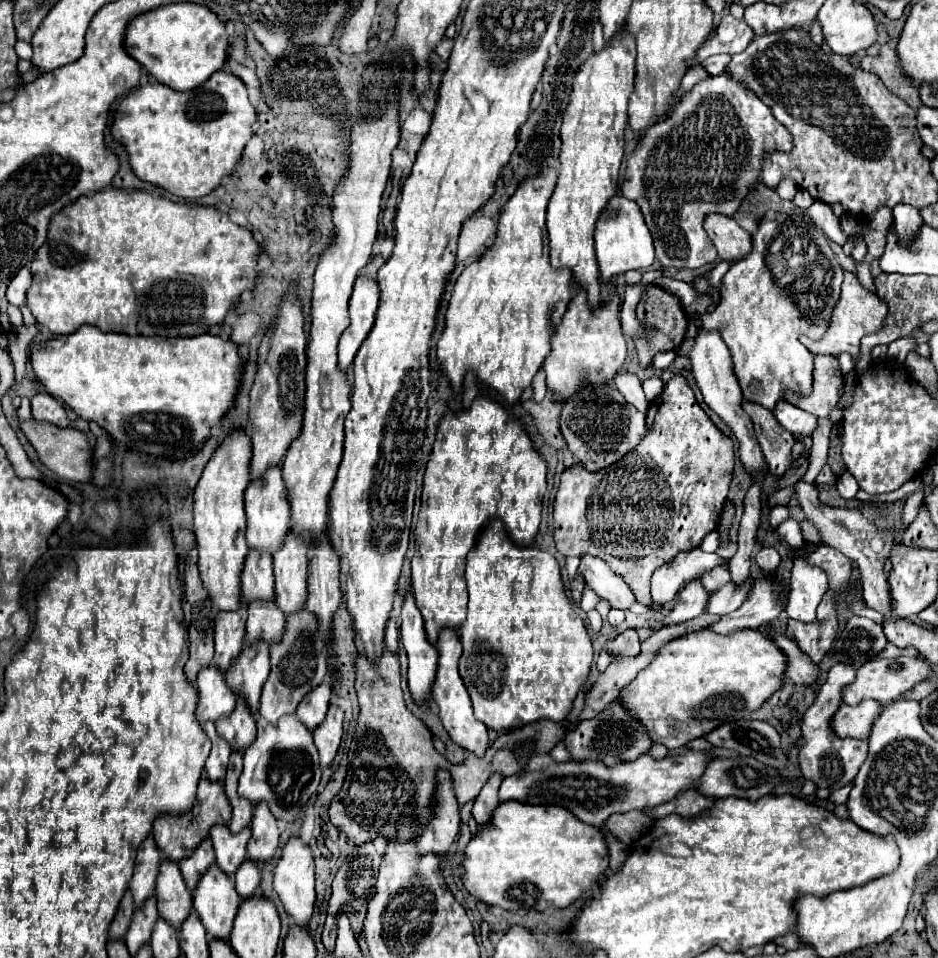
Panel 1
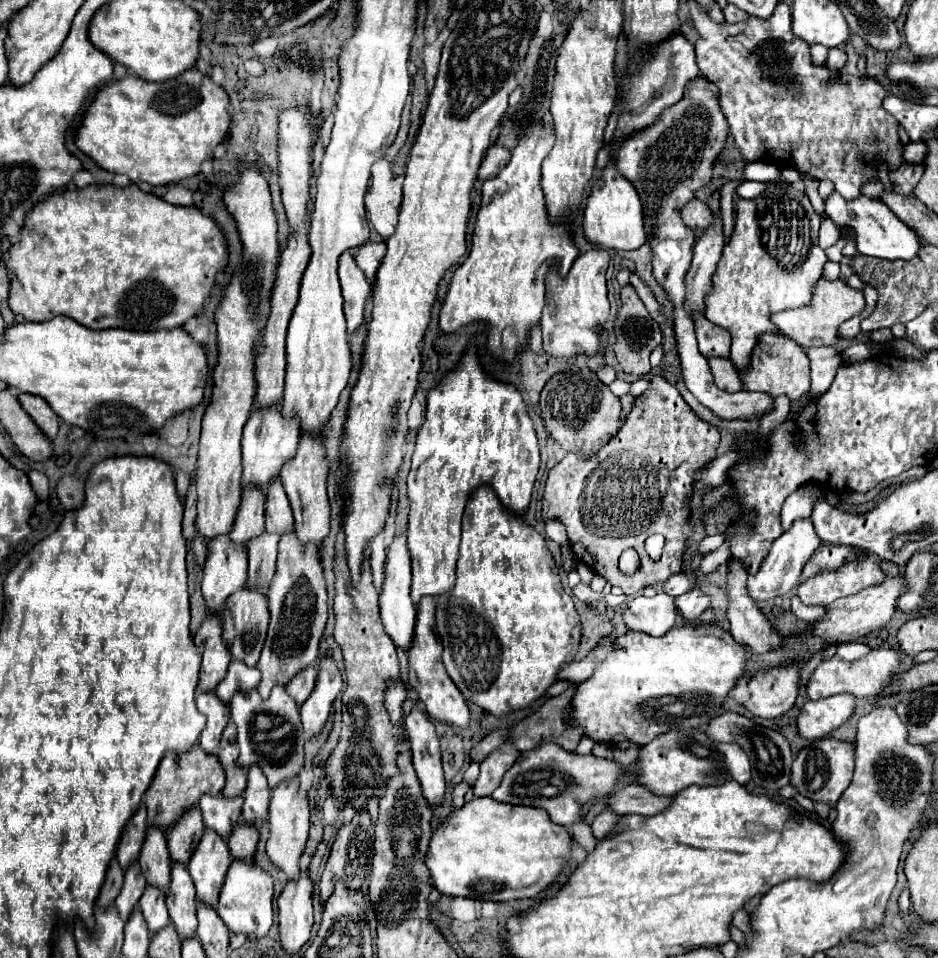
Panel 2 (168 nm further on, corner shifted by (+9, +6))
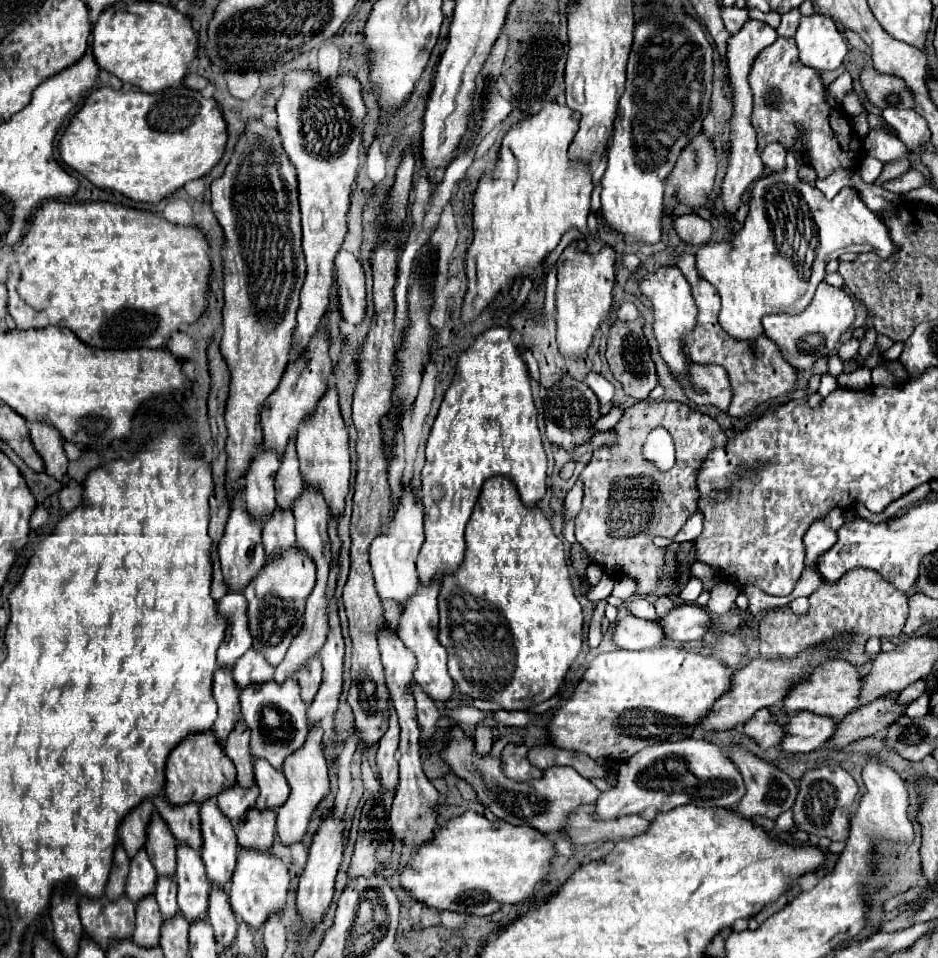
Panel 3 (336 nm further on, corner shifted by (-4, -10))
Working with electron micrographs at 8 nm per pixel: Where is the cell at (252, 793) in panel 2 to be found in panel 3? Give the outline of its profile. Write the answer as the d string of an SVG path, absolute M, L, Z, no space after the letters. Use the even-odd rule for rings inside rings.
M256 760L254 778L260 788L256 808L276 812L276 808L280 808L288 800L288 794L290 794L290 786L286 784L284 774L270 768L270 764L266 764L266 760Z

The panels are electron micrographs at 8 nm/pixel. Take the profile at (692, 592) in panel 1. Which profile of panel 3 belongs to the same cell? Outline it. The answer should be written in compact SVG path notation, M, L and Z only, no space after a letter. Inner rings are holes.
M620 616L614 628L614 642L624 650L658 648L666 640L658 620L642 620L636 616Z

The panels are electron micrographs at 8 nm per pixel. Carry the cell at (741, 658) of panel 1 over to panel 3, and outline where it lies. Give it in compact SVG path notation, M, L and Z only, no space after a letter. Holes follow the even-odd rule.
M660 646L640 652L630 650L614 650L606 654L598 654L586 674L582 676L576 692L570 696L566 704L560 706L556 716L550 722L550 740L566 750L584 752L592 760L604 758L614 764L630 760L636 752L652 744L674 742L682 738L690 738L698 728L700 720L704 720L712 706L730 692L732 686L732 670L718 662L708 654L692 654L684 648L676 646Z

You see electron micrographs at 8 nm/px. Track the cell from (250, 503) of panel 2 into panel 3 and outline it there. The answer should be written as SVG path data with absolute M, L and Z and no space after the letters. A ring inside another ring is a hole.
M262 446L246 472L244 478L244 502L250 518L258 522L266 522L278 508L276 504L276 472L280 468L280 460L272 452L262 452Z

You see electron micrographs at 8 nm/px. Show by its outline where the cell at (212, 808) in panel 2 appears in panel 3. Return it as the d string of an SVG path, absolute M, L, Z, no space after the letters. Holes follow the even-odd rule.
M234 786L226 792L222 792L222 796L218 796L218 808L222 810L222 814L230 820L230 822L240 822L242 816L254 808L256 804L256 798L258 798L258 788L250 788L250 790L244 790L240 786Z

